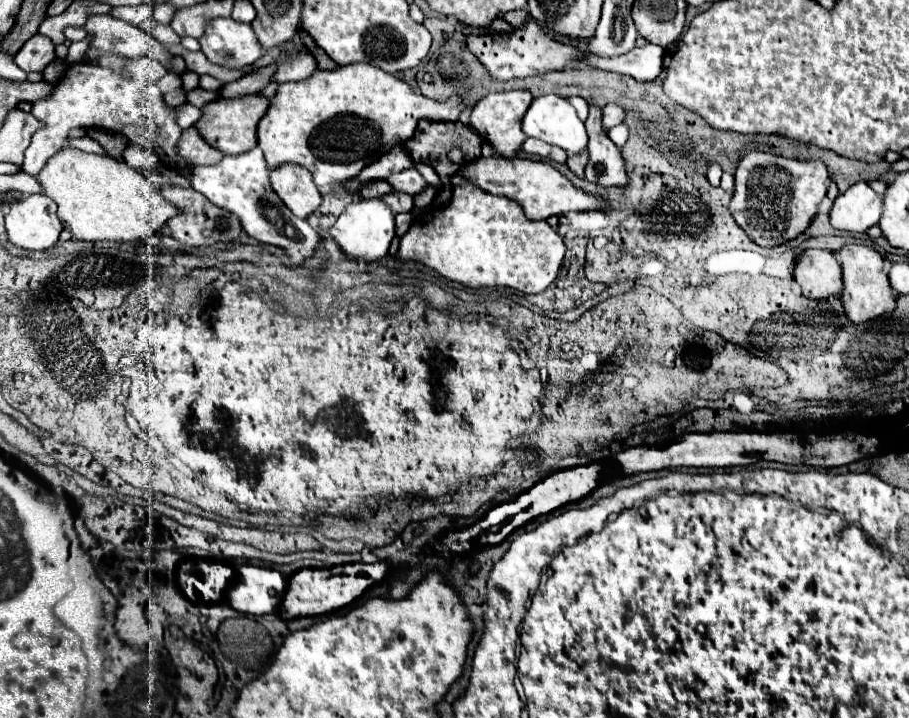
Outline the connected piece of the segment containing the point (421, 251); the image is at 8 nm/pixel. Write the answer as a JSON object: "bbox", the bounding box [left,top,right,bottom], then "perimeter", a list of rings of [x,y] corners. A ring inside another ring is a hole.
{"bbox":[399,183,565,293],"perimeter":[[[473,183],[453,187],[451,201],[445,207],[431,207],[415,217],[409,231],[401,237],[399,257],[403,261],[421,261],[435,269],[449,281],[457,281],[465,287],[511,287],[523,293],[541,293],[557,277],[561,259],[565,255],[565,243],[559,233],[547,221],[531,221],[523,215],[523,207],[507,197],[491,195]]]}

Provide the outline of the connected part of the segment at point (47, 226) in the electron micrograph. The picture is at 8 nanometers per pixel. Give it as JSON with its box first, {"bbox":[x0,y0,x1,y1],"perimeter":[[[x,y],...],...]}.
{"bbox":[5,193,63,249],"perimeter":[[[45,193],[27,195],[9,205],[5,227],[9,241],[23,249],[49,249],[59,241],[63,225],[55,215],[57,207]]]}

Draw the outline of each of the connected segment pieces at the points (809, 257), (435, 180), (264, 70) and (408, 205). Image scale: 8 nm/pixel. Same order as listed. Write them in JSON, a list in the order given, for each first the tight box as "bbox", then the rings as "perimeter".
[{"bbox":[793,251,843,299],"perimeter":[[[803,251],[793,275],[803,289],[803,295],[809,299],[827,299],[829,295],[837,295],[843,289],[841,267],[831,251]]]},{"bbox":[415,163,441,189],"perimeter":[[[421,163],[421,165],[415,165],[415,169],[417,169],[417,171],[419,171],[419,173],[425,177],[425,179],[427,179],[427,183],[429,183],[429,185],[433,185],[433,187],[441,189],[439,175],[437,175],[437,173],[435,173],[435,171],[433,171],[429,165],[423,165],[423,163]]]},{"bbox":[221,63,277,97],"perimeter":[[[271,63],[267,67],[261,67],[259,71],[243,75],[233,83],[225,83],[221,89],[221,97],[241,97],[247,93],[257,93],[271,83],[275,71],[277,71],[277,63]]]},{"bbox":[383,191,413,213],"perimeter":[[[391,191],[383,195],[383,201],[391,205],[393,213],[409,213],[413,209],[413,195],[403,195],[401,191]]]}]

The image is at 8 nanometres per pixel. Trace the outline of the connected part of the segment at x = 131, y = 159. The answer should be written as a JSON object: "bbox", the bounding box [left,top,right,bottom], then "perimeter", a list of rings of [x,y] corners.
{"bbox":[123,145,159,169],"perimeter":[[[129,145],[123,151],[123,161],[133,169],[155,169],[159,163],[153,153],[149,153],[143,147],[135,147],[135,145]]]}

